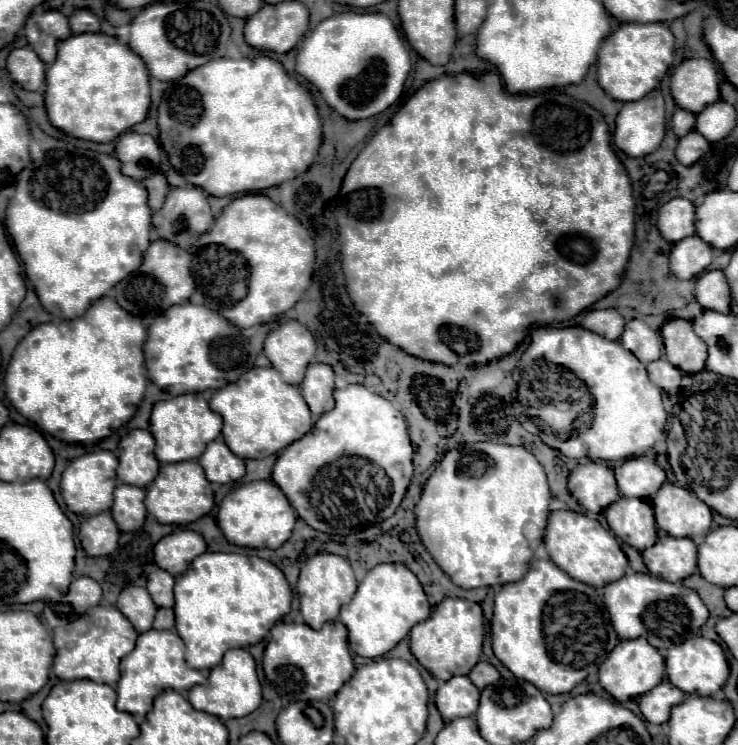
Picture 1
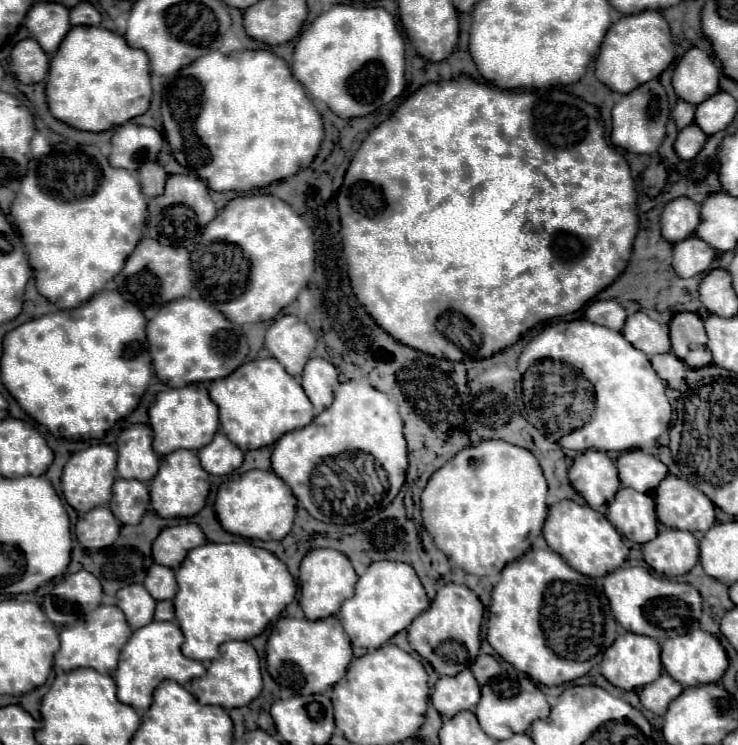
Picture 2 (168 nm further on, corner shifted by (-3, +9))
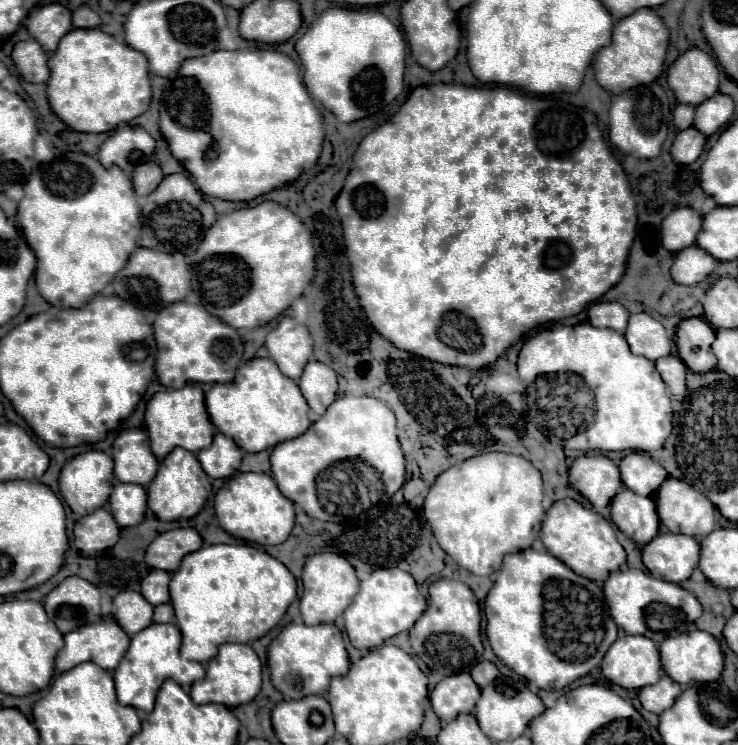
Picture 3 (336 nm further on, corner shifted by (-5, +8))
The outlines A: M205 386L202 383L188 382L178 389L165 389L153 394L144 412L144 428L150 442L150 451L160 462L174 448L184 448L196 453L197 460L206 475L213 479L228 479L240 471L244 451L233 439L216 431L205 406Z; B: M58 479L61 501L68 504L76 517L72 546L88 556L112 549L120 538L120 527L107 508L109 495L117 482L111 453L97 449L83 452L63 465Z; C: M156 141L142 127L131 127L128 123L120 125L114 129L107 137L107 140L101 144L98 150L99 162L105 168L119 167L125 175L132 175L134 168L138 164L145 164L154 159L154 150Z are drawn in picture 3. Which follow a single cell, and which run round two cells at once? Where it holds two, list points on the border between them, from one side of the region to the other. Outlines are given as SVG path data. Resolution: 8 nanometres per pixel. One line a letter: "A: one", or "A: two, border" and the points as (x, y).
A: two, border (216, 431), (210, 444), (196, 453)
B: two, border (106, 508), (103, 506), (98, 507), (92, 512), (76, 518)
C: one

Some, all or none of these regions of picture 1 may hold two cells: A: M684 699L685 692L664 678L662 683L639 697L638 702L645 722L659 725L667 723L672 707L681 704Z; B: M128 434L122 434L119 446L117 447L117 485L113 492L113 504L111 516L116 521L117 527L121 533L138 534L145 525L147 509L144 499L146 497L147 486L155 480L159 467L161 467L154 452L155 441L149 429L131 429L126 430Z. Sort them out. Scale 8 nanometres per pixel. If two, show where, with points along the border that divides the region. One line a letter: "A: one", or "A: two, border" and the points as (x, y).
A: one
B: two, border (118, 482), (128, 483), (145, 489)

